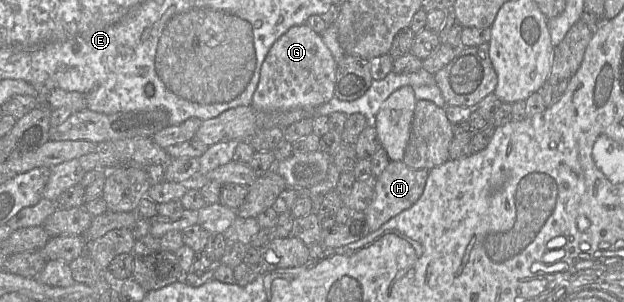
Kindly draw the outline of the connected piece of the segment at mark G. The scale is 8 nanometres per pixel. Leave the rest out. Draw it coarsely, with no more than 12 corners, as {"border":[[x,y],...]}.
{"border":[[306,23],[272,45],[251,105],[317,107],[337,62]]}

